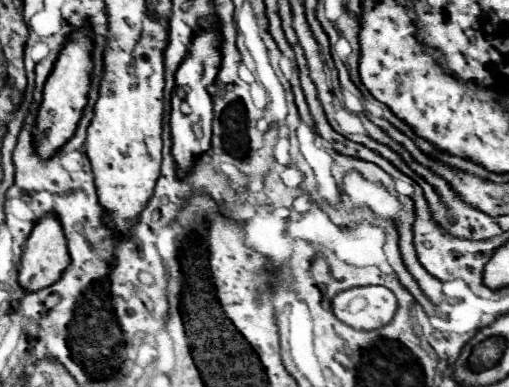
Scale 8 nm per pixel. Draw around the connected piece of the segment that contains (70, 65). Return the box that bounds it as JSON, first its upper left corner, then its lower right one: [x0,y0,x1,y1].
[34,26,94,158]

